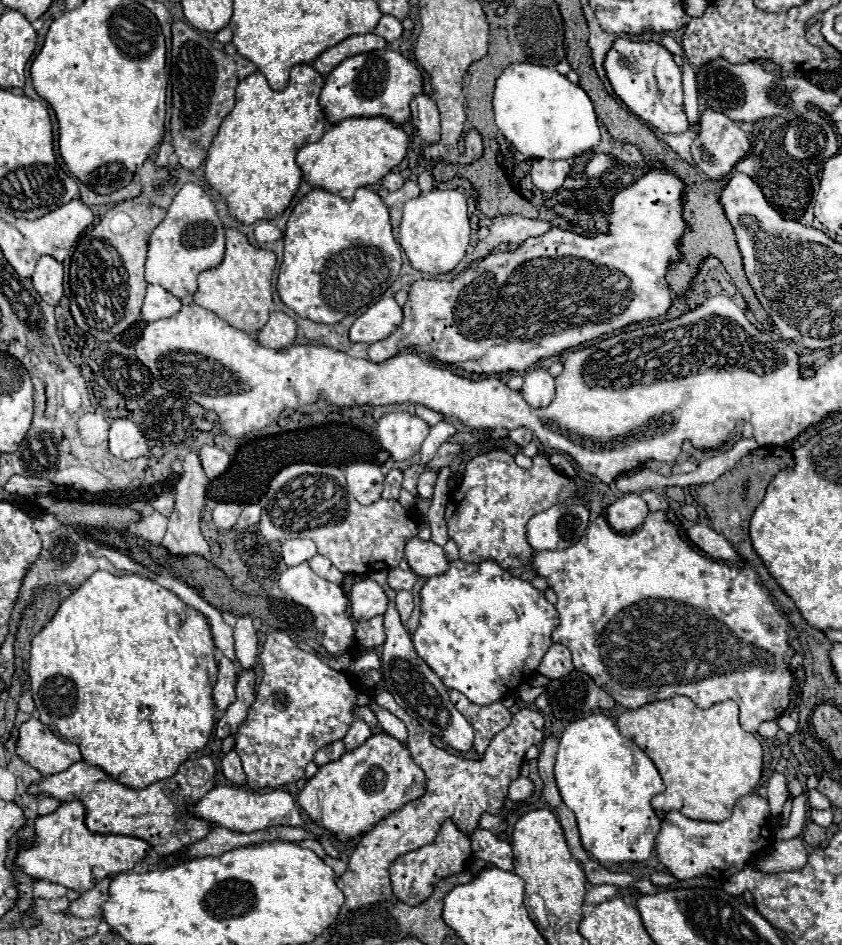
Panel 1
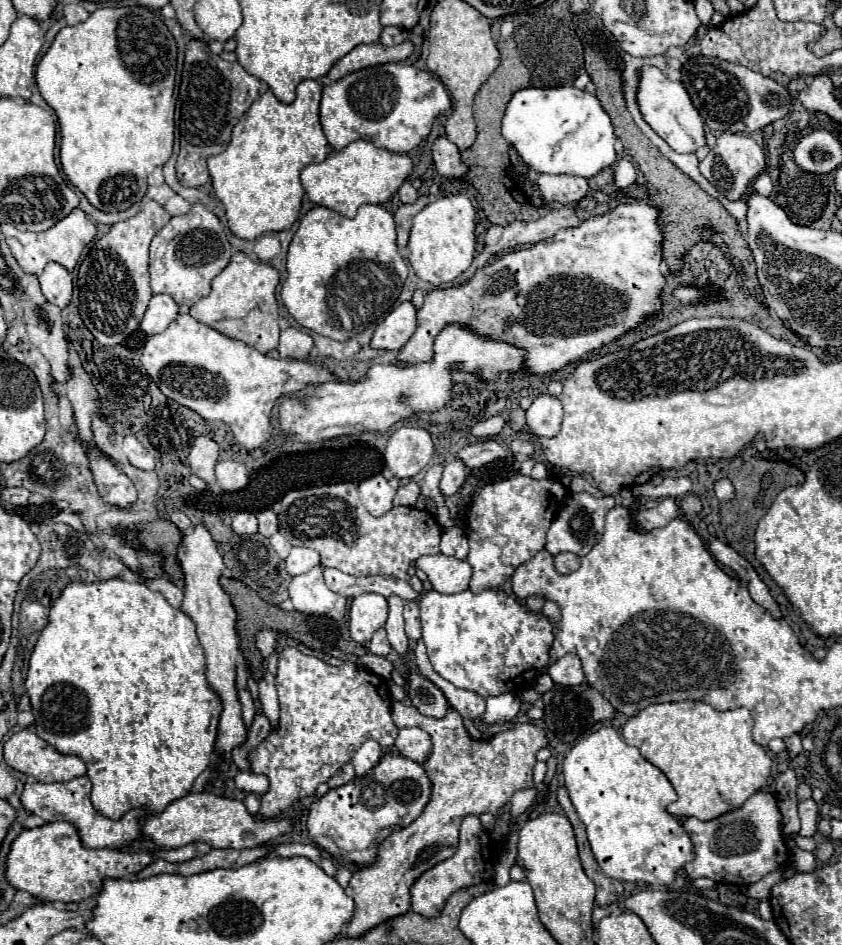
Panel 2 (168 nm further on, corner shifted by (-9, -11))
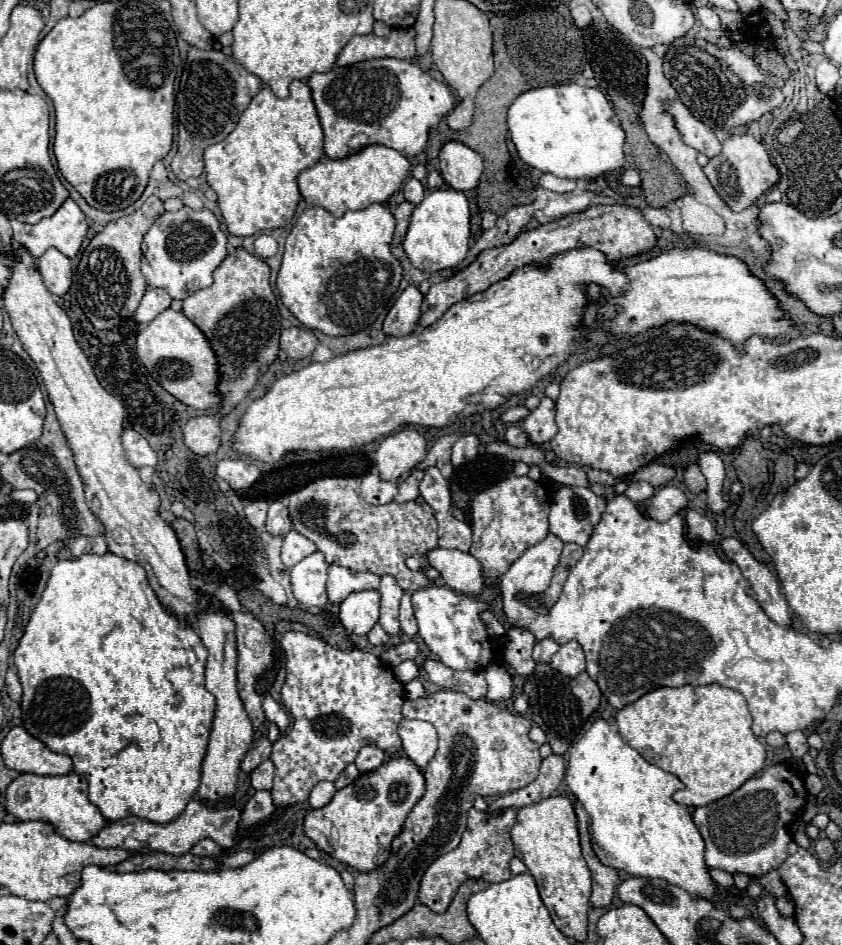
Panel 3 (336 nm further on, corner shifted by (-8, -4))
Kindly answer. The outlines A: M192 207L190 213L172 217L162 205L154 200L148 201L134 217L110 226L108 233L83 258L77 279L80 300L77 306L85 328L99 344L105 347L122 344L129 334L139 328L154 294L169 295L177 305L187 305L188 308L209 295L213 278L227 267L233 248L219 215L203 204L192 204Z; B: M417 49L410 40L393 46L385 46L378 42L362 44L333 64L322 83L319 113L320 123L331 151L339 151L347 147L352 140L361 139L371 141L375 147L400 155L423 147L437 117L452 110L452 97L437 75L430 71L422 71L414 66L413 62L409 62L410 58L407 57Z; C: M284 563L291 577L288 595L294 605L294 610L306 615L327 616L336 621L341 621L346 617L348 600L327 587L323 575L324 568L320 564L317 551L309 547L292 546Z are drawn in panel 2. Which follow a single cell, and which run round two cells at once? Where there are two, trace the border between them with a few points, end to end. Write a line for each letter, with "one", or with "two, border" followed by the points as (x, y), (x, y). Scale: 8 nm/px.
A: two, border (172, 217), (152, 237), (148, 247), (147, 271), (150, 289), (154, 293)
B: two, border (408, 61), (392, 61), (366, 66), (345, 74), (336, 80), (325, 81)
C: two, border (320, 564), (315, 564), (305, 572), (294, 574), (291, 577)

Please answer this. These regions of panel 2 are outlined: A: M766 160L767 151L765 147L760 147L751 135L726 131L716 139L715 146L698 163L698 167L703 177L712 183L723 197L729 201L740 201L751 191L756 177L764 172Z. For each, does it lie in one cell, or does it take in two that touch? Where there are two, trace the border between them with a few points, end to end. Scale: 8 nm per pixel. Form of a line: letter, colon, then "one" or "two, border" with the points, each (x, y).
A: one

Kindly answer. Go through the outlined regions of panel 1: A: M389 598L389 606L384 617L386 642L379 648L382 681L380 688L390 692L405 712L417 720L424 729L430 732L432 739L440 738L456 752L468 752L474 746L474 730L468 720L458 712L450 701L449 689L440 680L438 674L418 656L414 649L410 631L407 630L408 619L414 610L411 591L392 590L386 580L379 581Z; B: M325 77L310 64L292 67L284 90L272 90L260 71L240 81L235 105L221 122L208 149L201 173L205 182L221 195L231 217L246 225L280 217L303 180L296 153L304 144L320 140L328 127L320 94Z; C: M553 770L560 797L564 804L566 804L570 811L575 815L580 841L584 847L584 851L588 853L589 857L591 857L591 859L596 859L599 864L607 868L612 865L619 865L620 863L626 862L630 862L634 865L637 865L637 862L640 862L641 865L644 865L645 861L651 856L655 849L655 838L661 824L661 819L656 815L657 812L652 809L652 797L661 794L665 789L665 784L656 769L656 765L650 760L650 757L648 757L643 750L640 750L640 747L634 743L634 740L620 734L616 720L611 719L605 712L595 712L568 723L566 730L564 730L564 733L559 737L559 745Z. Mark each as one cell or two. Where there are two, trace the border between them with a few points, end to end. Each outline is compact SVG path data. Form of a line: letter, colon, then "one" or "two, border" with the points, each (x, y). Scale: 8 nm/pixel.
A: two, border (395, 591), (394, 604), (396, 611), (400, 620), (406, 625)
B: one
C: one

